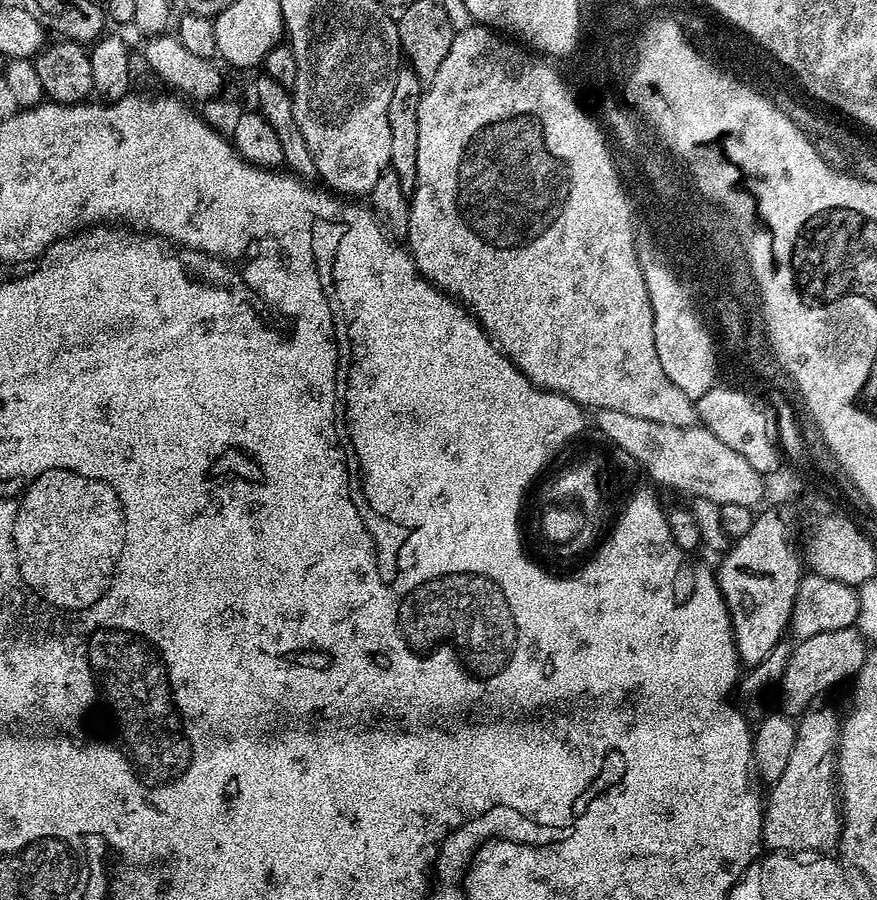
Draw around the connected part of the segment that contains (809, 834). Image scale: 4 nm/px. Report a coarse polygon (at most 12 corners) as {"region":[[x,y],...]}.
{"region":[[799,717],[764,805],[765,849],[820,854],[840,838],[841,717]]}

